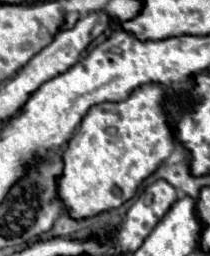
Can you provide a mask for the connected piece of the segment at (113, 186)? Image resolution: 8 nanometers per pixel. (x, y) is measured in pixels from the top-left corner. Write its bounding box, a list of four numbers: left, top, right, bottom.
[55,85,175,219]

